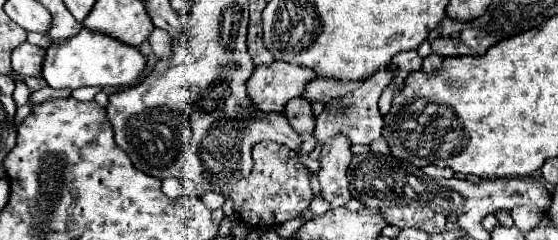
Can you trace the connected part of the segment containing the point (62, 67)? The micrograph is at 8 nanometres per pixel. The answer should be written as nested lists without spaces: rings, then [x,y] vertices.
[[[85,27],[73,35],[71,39],[59,39],[51,43],[47,49],[47,59],[43,63],[43,79],[49,83],[49,87],[55,89],[79,89],[87,85],[99,85],[99,87],[121,87],[135,81],[143,69],[145,69],[145,55],[137,51],[135,47],[127,47],[127,43],[119,43],[117,39],[107,39],[107,35],[95,35],[95,31],[87,31]]]

